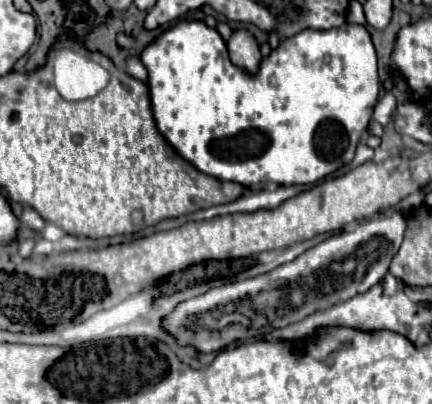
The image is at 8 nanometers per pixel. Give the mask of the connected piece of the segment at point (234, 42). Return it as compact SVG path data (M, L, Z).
M239 29L239 31L233 31L231 39L227 41L227 49L229 49L229 59L241 67L243 71L255 75L257 69L259 69L259 63L261 63L261 53L259 53L259 45L255 41L255 37L245 31L245 29Z

